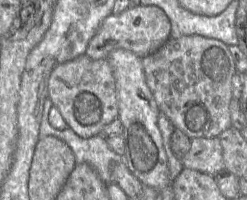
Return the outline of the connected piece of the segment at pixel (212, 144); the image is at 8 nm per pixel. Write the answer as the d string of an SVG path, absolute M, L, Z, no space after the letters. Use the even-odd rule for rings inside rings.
M218 136L192 139L188 153L181 160L184 168L197 170L211 176L227 171L223 158L223 148Z

